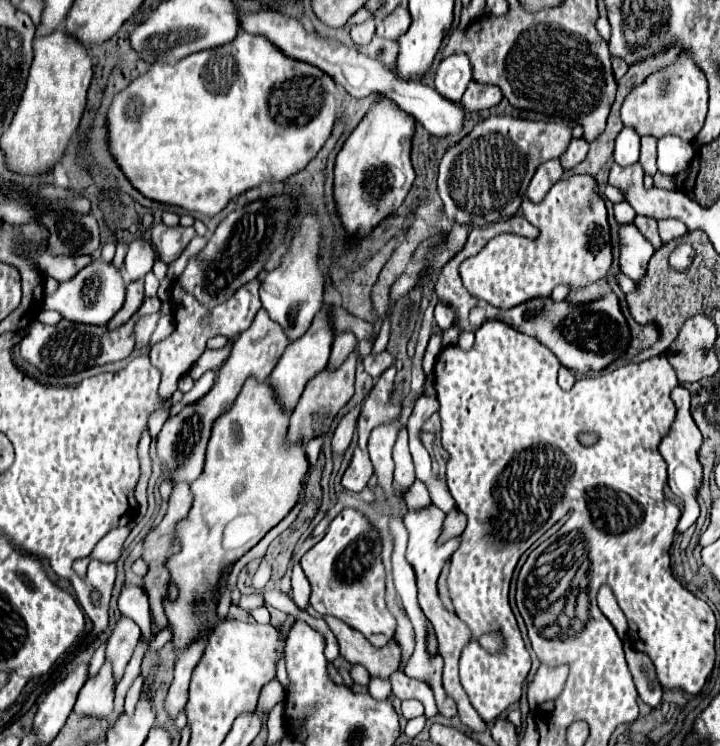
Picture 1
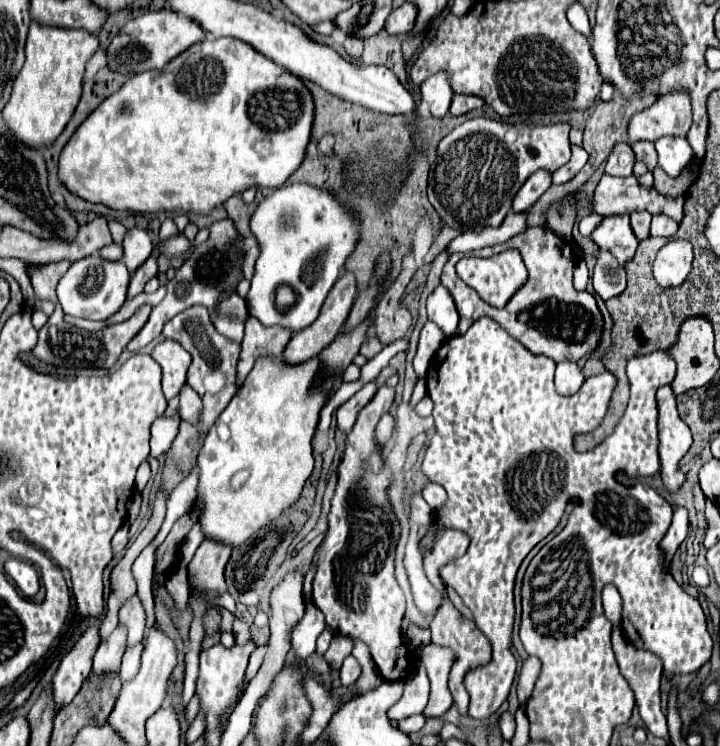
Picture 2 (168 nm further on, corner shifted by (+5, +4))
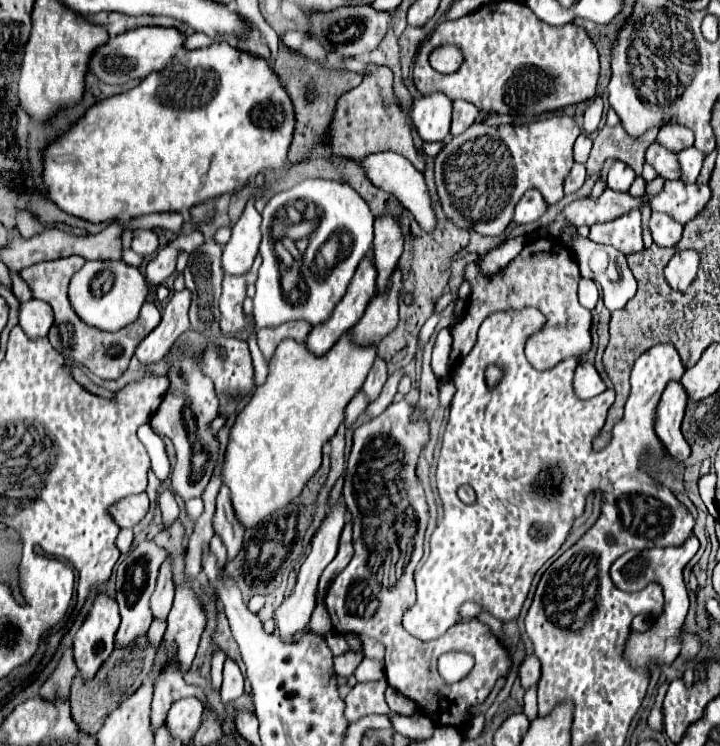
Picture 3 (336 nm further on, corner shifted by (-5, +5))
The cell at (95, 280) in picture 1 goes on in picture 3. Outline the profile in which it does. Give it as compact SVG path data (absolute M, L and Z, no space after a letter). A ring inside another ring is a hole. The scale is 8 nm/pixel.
M86 261L70 281L70 303L78 317L92 327L118 331L138 319L140 307L148 297L148 283L136 267L124 261Z

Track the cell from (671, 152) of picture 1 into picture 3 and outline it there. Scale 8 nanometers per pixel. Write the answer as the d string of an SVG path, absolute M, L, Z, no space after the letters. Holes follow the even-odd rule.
M688 147L688 151L680 151L678 153L678 159L682 163L682 181L688 181L688 183L694 183L700 175L700 169L702 169L702 163L704 163L704 153L698 151L696 147Z

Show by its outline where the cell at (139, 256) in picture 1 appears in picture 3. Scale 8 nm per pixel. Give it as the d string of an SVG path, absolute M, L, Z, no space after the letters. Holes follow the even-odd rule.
M134 229L134 239L132 239L132 249L144 257L156 253L158 249L158 237L154 231L146 229Z

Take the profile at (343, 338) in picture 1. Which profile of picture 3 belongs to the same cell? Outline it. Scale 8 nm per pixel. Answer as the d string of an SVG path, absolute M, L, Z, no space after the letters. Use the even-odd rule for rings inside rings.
M392 215L376 217L374 221L374 265L378 269L378 291L386 287L386 279L390 279L394 267L398 265L398 259L402 255L404 235L398 227L398 221Z

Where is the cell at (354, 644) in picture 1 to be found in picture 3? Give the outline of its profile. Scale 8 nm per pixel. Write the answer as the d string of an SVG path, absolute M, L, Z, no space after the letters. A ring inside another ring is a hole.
M344 653L340 657L334 657L334 671L340 677L350 677L354 673L354 669L360 665L362 661L362 653Z

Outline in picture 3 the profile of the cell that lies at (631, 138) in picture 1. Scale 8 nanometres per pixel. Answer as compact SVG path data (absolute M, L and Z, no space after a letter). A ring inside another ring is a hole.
M618 161L610 167L606 183L608 183L608 187L610 187L612 191L626 193L626 191L630 189L632 181L634 181L634 171L630 171L630 167L626 167L626 165L618 163Z

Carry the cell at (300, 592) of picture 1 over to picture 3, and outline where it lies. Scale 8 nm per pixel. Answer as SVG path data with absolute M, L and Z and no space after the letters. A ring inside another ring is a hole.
M384 679L374 681L374 683L358 683L344 699L346 701L346 711L344 711L346 719L352 723L352 721L356 721L364 715L372 715L372 713L390 715L390 709L384 701L386 685L388 683Z

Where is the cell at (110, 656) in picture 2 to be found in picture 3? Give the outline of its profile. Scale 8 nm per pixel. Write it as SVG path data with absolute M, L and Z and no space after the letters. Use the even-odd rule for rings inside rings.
M144 539L142 543L138 543L138 547L134 551L130 551L128 557L124 557L118 565L116 571L116 601L120 607L120 615L122 615L122 623L120 629L116 633L116 645L126 645L132 643L138 635L144 635L152 623L152 611L150 611L150 595L156 587L156 577L158 577L158 569L164 563L164 559L168 557L168 553L156 545L154 541Z

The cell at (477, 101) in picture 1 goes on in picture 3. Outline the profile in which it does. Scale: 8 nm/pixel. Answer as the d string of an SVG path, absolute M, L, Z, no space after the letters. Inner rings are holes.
M454 101L452 107L454 107L454 111L452 111L452 137L456 137L476 121L478 109L472 103L464 103L464 101Z

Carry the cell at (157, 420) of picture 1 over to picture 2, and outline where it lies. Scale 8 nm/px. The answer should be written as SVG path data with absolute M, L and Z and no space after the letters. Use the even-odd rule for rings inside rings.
M145 460L139 467L135 478L135 488L145 488L151 476L151 469L147 460Z

